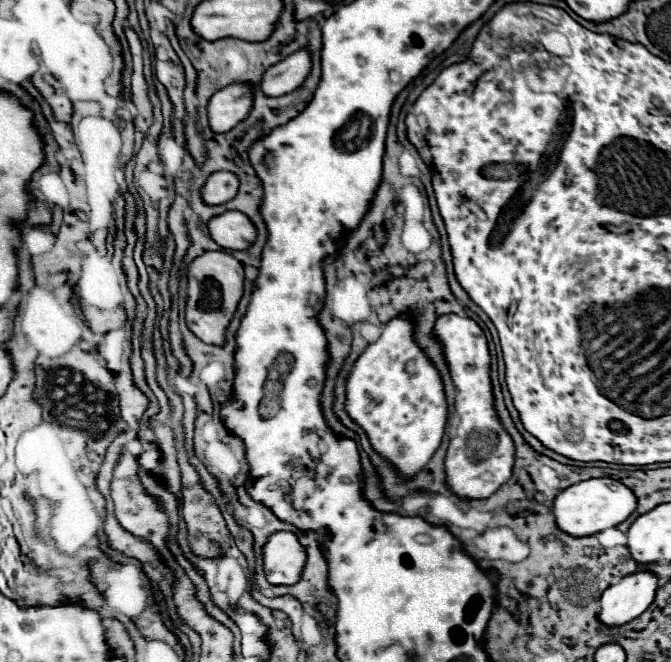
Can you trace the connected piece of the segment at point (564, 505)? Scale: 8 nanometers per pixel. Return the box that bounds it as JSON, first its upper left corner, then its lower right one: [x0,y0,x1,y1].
[554,478,638,536]

